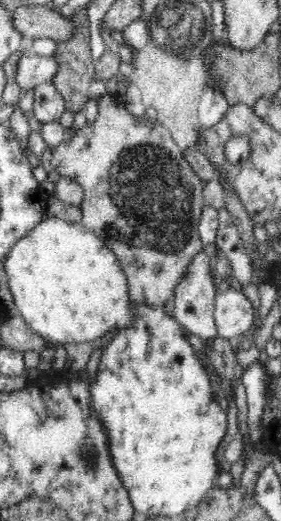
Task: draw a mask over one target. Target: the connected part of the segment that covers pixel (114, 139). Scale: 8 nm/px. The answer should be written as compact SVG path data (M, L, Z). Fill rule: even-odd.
M111 94L101 95L97 101L99 117L93 125L85 124L81 128L81 133L77 133L71 143L59 144L55 147L47 148L41 155L41 165L47 172L57 171L61 176L73 178L83 190L84 200L80 205L82 211L81 224L91 230L103 242L109 250L117 257L120 267L123 269L124 276L127 277L128 293L130 299L136 305L147 305L151 308L163 307L164 303L174 298L175 287L179 285L179 281L183 281L183 277L187 277L187 268L191 267L191 261L203 251L203 244L199 235L198 225L202 214L202 209L205 206L203 197L204 182L197 176L189 162L185 159L183 152L179 150L177 144L171 136L171 130L167 129L160 123L153 123L146 114L143 119L135 119L131 113L127 112L124 102L115 103L115 96Z

